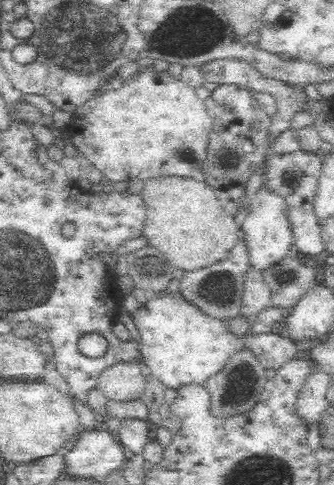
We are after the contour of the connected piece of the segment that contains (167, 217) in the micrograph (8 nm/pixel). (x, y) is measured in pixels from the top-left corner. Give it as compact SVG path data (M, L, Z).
M176 175L146 179L140 194L146 206L143 236L151 246L158 249L159 256L166 255L164 259L168 259L176 270L188 272L220 262L228 256L239 239L233 214L229 214L230 217L226 215L217 195L205 180Z

